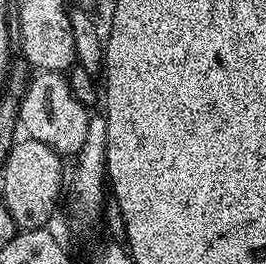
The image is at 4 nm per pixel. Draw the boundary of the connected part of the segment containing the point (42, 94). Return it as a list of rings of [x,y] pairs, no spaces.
[[[38,72],[36,76],[25,88],[21,100],[20,128],[24,136],[31,141],[47,143],[47,147],[51,147],[59,154],[76,155],[83,147],[83,139],[86,138],[90,110],[85,110],[84,103],[73,94],[64,72]]]

